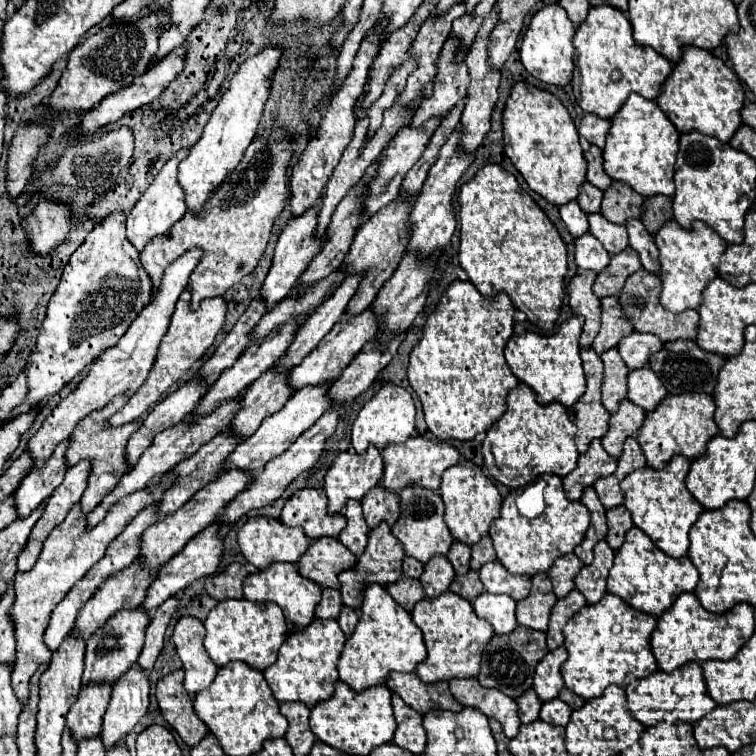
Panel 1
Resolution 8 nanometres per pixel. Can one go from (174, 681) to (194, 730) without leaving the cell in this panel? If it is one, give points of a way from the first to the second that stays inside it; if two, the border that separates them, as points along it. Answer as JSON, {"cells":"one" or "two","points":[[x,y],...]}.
{"cells":"one","points":[[187,706]]}

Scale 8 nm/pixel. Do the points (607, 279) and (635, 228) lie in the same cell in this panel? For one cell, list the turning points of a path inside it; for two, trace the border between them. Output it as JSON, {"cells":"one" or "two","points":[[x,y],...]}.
{"cells":"two","points":[[628,246],[632,247],[639,254],[642,268]]}

